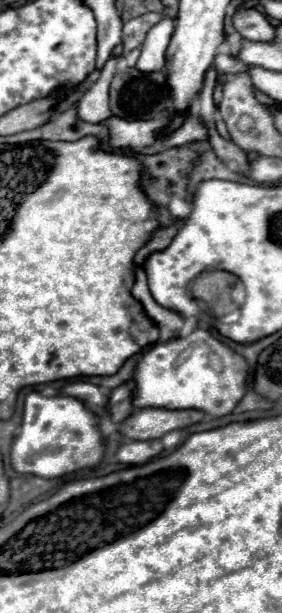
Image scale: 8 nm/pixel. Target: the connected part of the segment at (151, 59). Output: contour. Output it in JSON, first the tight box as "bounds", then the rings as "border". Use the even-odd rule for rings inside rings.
{"bounds":[136,18,174,72],"border":[[[162,18],[146,36],[144,44],[142,44],[142,52],[140,58],[136,62],[136,70],[140,72],[158,72],[164,68],[166,64],[166,48],[168,48],[168,40],[172,36],[172,28],[174,28],[174,20],[170,18]]]}

